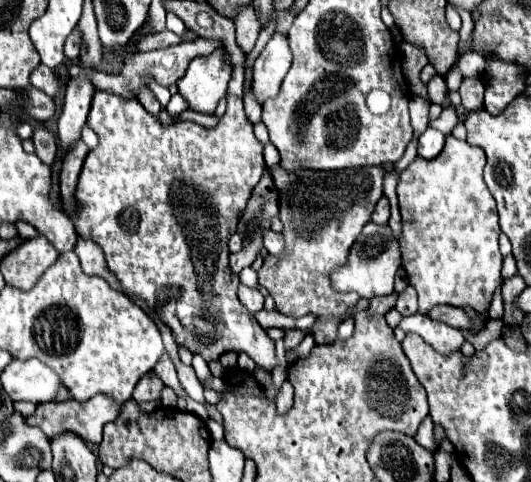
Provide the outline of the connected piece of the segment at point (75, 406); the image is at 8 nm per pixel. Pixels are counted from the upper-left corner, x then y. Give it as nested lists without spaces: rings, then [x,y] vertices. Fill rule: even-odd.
[[[98,394],[98,396],[90,398],[88,402],[66,400],[66,402],[46,402],[46,404],[38,404],[36,412],[26,418],[26,424],[28,426],[38,426],[48,436],[48,440],[54,440],[56,434],[60,434],[64,430],[70,430],[70,432],[78,434],[84,442],[100,444],[104,424],[106,422],[112,422],[118,416],[118,410],[120,410],[120,404],[116,404],[110,398]]]

